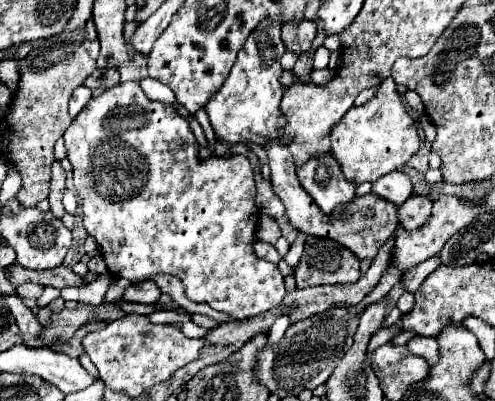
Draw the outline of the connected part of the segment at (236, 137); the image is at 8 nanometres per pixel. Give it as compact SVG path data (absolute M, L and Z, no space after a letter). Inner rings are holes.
M264 19L240 49L238 59L222 89L206 105L206 113L218 141L224 141L228 145L266 145L268 141L278 139L278 131L284 127L284 115L280 115L280 101L284 95L284 85L280 83L284 69L280 65L280 59L284 51L286 47L280 39L280 25Z

